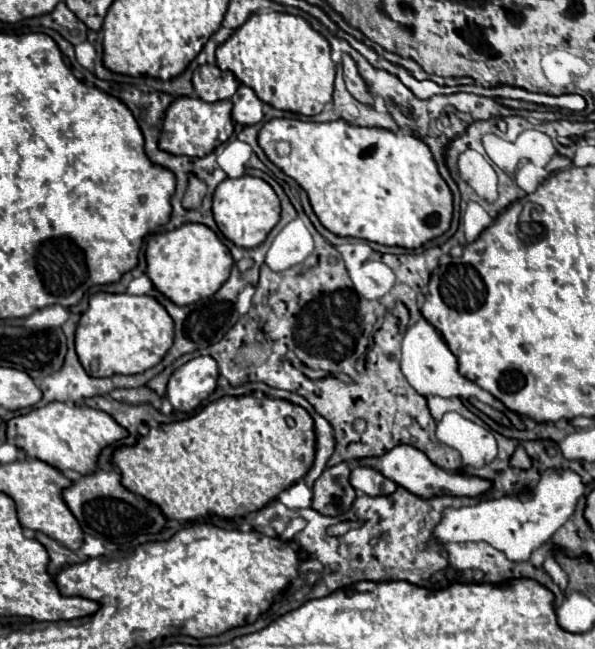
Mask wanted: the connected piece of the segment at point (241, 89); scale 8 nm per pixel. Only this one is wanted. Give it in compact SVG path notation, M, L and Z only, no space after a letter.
M239 85L235 95L231 97L233 103L233 119L241 125L255 125L263 119L263 101L255 95L255 91L247 85Z

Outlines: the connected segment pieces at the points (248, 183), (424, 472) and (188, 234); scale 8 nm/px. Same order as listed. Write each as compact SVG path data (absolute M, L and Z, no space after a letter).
M243 175L237 179L227 177L225 181L221 181L217 185L217 189L213 193L215 223L217 223L219 231L229 241L233 241L237 247L253 249L253 247L261 245L265 241L267 233L277 225L279 213L281 213L279 197L271 189L271 185L259 177L251 177L251 175Z
M395 445L391 451L383 453L381 457L363 457L357 459L357 463L363 463L367 467L373 467L377 471L381 471L387 479L395 481L397 485L409 489L411 493L419 493L419 497L435 497L435 495L465 495L465 497L475 497L485 493L491 483L479 477L469 477L469 475L461 475L461 473L447 473L443 469L439 469L437 465L433 465L427 455L423 451L419 451L417 447L411 445Z
M183 223L181 227L165 233L153 233L161 237L147 239L147 275L153 285L177 305L189 305L199 299L211 297L223 281L227 281L233 257L221 239L207 225Z

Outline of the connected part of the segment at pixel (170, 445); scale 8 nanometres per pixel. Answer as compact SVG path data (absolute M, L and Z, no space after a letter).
M221 397L211 401L195 415L173 421L169 425L161 423L151 427L147 435L139 435L135 445L123 445L113 451L113 465L121 473L121 485L155 503L167 519L189 521L207 515L217 517L243 517L265 507L269 501L277 499L281 491L291 487L295 481L303 479L311 469L315 457L315 431L311 415L289 401L263 397L255 399L243 397Z

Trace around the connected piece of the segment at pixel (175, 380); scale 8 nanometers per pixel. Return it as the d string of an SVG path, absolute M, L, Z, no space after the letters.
M199 355L181 365L169 379L167 397L177 411L191 413L207 399L217 385L217 363L209 355Z

